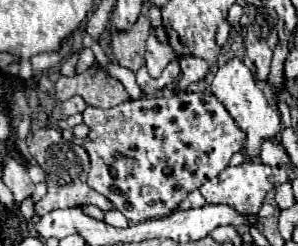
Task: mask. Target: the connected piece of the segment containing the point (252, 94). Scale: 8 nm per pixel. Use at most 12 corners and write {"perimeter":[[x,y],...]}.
{"perimeter":[[231,58],[211,90],[247,134],[249,156],[281,130],[253,72]]}

